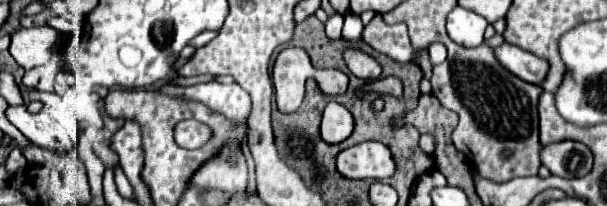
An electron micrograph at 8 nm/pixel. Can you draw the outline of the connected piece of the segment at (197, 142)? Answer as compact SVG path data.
M181 121L175 127L175 141L179 147L187 147L187 149L199 149L203 147L207 141L211 139L211 129L203 123L193 123L189 121Z

